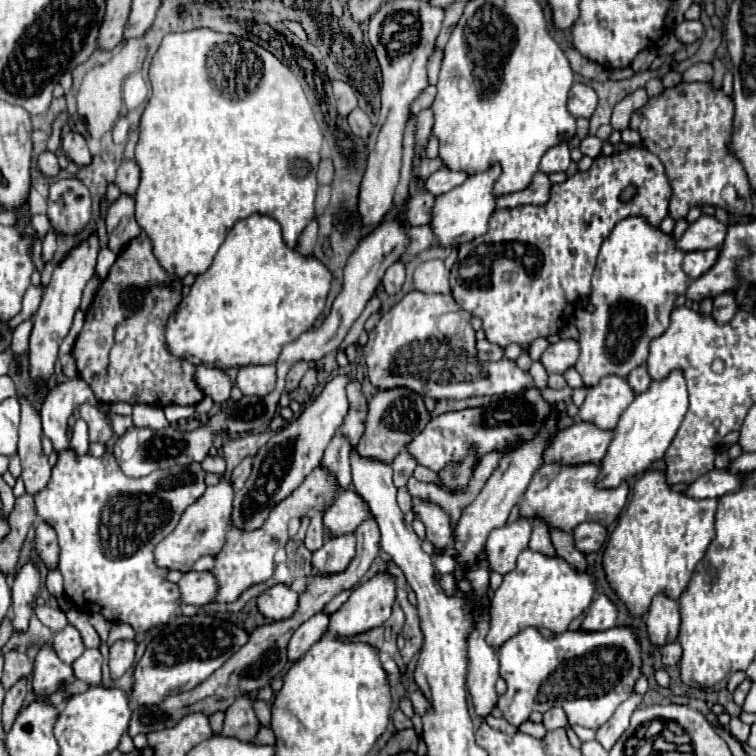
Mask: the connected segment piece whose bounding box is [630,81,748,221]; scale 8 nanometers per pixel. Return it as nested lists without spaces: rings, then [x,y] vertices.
[[[678,83],[676,87],[664,89],[658,97],[648,99],[648,103],[640,109],[636,109],[630,117],[630,129],[638,129],[642,145],[652,151],[662,163],[664,171],[668,175],[672,195],[668,203],[668,215],[678,221],[684,219],[690,207],[726,207],[726,203],[720,197],[720,191],[724,185],[734,181],[748,181],[744,167],[740,161],[728,153],[728,141],[732,131],[732,115],[734,115],[734,103],[732,97],[726,95],[722,89],[714,89],[712,83]]]

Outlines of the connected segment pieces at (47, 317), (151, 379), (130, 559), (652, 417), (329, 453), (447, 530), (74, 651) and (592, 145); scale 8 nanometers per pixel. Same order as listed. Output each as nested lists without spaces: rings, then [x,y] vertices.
[[[96,235],[88,237],[80,247],[76,247],[68,255],[68,259],[64,263],[60,263],[54,269],[52,281],[50,281],[50,285],[42,293],[42,303],[40,303],[36,315],[34,315],[34,327],[32,327],[30,349],[28,349],[28,357],[30,357],[30,379],[34,381],[36,389],[40,389],[50,379],[50,375],[54,373],[54,363],[56,363],[56,357],[58,357],[58,347],[60,347],[62,339],[68,335],[68,331],[70,331],[72,317],[74,317],[76,309],[80,307],[82,291],[84,291],[88,279],[94,275],[98,251],[100,251],[98,237]]]
[[[142,231],[118,255],[108,277],[96,291],[94,301],[86,311],[84,329],[80,331],[72,349],[72,355],[78,365],[78,375],[90,385],[100,403],[110,405],[126,401],[130,405],[146,403],[166,407],[166,405],[196,405],[204,397],[204,393],[198,389],[194,381],[196,367],[186,359],[170,355],[164,349],[164,327],[170,313],[176,309],[180,301],[182,301],[182,281],[178,281],[176,275],[170,275],[160,267],[158,259],[152,253],[152,243],[148,235]]]
[[[72,449],[58,455],[58,463],[52,469],[48,485],[34,497],[38,515],[58,535],[60,545],[60,573],[64,577],[64,593],[72,605],[86,613],[100,613],[108,621],[130,623],[138,633],[144,633],[156,625],[164,625],[180,609],[178,585],[166,581],[166,571],[154,565],[154,547],[174,531],[186,507],[202,497],[204,469],[200,463],[186,467],[170,467],[154,471],[146,477],[132,479],[120,471],[112,453],[102,457],[76,455]]]
[[[672,371],[662,383],[654,381],[648,387],[648,391],[640,393],[630,403],[630,407],[622,413],[614,429],[612,443],[608,447],[608,455],[600,461],[600,475],[596,479],[596,487],[614,489],[622,481],[648,471],[648,467],[654,461],[664,457],[686,411],[688,411],[688,391],[686,391],[686,381],[680,371]]]
[[[342,435],[332,437],[330,445],[324,451],[322,467],[336,475],[340,491],[350,487],[350,481],[352,481],[352,477],[350,477],[350,443],[346,441],[346,437],[342,437]]]
[[[414,497],[412,499],[412,511],[414,511],[416,519],[420,519],[424,523],[426,537],[434,547],[444,549],[450,545],[452,533],[454,533],[452,519],[438,503]]]
[[[66,625],[62,631],[58,631],[52,639],[52,649],[56,651],[56,655],[64,661],[64,663],[74,663],[82,653],[84,653],[84,643],[82,643],[82,637],[80,633]]]
[[[584,137],[584,141],[582,141],[582,149],[584,149],[582,153],[592,159],[600,155],[600,147],[602,147],[602,141],[598,137]]]

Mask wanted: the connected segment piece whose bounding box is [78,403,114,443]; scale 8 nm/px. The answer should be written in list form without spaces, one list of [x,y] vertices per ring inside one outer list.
[[[84,403],[80,409],[80,417],[88,423],[88,435],[90,435],[90,443],[106,443],[114,433],[108,425],[108,419],[104,413],[100,413],[96,407]]]

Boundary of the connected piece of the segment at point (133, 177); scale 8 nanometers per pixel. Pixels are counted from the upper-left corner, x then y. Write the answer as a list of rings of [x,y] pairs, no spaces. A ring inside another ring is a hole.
[[[124,161],[118,169],[118,175],[116,175],[116,181],[118,189],[130,197],[134,197],[136,189],[138,189],[138,183],[140,183],[140,167],[136,165],[136,161]]]

